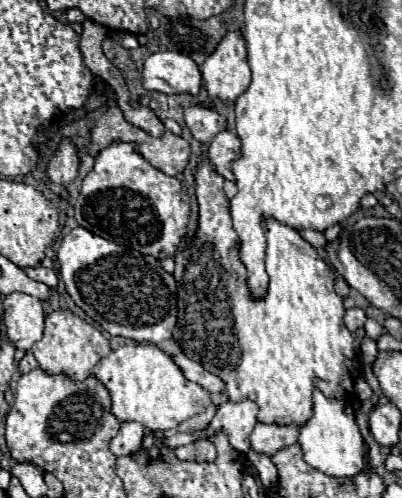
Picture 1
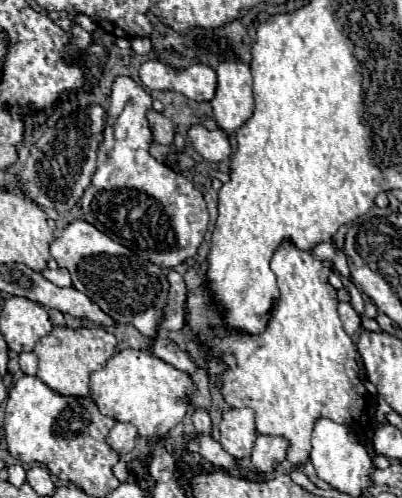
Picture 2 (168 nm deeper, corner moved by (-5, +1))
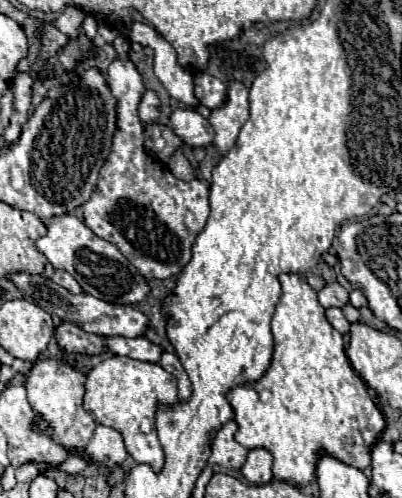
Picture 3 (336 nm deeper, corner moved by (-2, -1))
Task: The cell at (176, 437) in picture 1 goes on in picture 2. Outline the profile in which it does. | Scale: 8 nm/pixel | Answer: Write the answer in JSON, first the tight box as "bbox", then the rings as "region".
{"bbox":[221,408,255,458],"region":[[[231,408],[223,412],[221,420],[221,446],[233,458],[245,458],[255,442],[255,416],[251,408]]]}

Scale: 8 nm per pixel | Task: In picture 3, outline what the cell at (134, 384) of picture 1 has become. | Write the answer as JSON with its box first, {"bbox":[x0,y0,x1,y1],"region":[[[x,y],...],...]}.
{"bbox":[84,356,178,472],"region":[[[112,356],[94,366],[86,376],[84,410],[94,416],[96,422],[116,428],[126,442],[126,450],[138,464],[148,464],[154,472],[164,466],[164,450],[158,442],[156,430],[142,432],[144,418],[154,426],[154,414],[158,406],[178,404],[176,378],[168,374],[160,364],[132,360],[128,356]]]}

